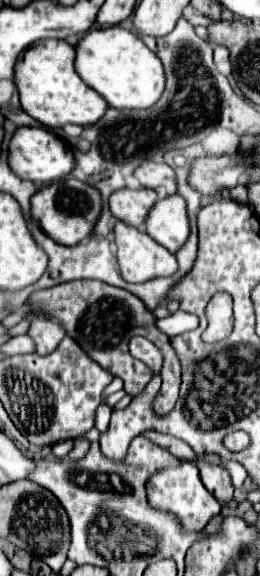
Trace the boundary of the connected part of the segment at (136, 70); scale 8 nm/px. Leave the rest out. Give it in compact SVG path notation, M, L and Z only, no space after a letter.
M94 27L76 47L76 71L114 109L150 109L166 91L166 73L160 57L152 53L132 31L114 27Z

